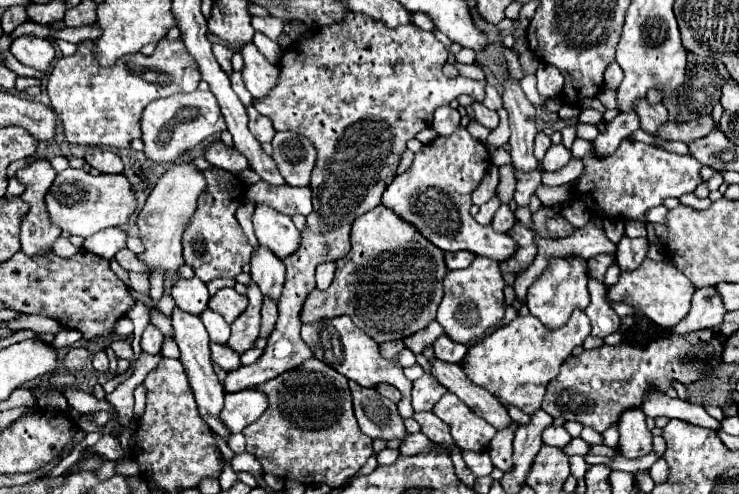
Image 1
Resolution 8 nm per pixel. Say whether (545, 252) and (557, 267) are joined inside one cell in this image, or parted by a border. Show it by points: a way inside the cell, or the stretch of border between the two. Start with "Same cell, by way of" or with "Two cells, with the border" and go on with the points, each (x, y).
Two cells, with the border (525, 303), (528, 288), (536, 281), (537, 275), (544, 272), (545, 267), (552, 258), (576, 255), (587, 259)

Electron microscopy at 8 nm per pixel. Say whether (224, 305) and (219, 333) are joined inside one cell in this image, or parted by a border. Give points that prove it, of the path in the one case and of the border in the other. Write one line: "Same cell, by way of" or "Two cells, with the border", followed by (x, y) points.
Two cells, with the border (207, 307), (223, 316), (224, 320), (231, 325)

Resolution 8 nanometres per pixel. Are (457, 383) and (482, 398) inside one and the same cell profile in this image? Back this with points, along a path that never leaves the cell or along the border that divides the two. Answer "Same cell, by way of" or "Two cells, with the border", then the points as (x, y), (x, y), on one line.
Same cell, by way of (469, 391)

